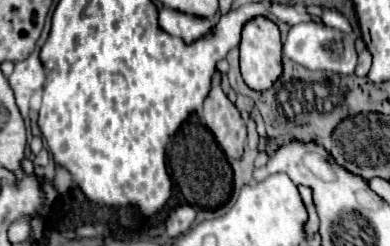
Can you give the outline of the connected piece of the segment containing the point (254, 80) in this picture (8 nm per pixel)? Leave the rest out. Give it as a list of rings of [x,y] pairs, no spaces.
[[[256,17],[242,31],[240,41],[240,69],[244,83],[254,91],[270,89],[282,75],[282,41],[280,29],[266,17]]]

